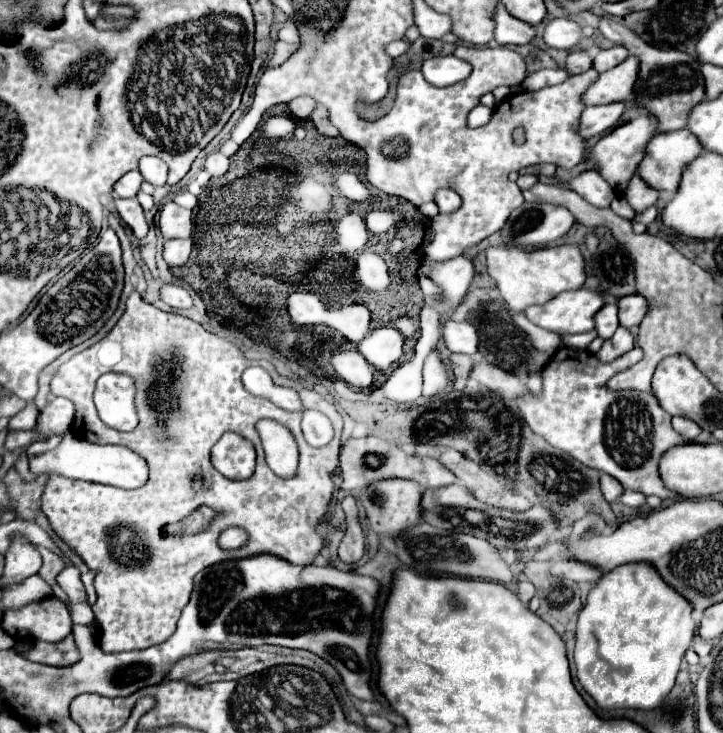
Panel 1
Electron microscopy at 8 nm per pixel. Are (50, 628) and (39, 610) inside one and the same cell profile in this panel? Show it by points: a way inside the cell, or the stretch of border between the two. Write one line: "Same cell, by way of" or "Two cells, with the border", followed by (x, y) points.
Same cell, by way of (41, 621)

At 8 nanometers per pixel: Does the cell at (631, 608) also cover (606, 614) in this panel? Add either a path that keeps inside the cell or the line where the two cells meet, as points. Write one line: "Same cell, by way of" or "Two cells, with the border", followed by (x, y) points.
Same cell, by way of (615, 621)

